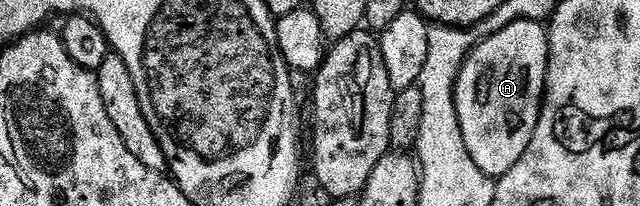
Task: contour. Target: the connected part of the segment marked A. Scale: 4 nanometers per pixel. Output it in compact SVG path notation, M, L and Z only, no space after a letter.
M518 20L513 22L513 26L505 26L505 30L493 34L493 38L485 38L485 42L478 44L468 56L455 87L457 118L461 122L469 158L473 158L473 162L477 162L479 169L487 176L501 177L513 170L517 162L521 162L537 130L539 114L543 110L543 93L547 90L547 63L550 53L547 28L538 20Z

